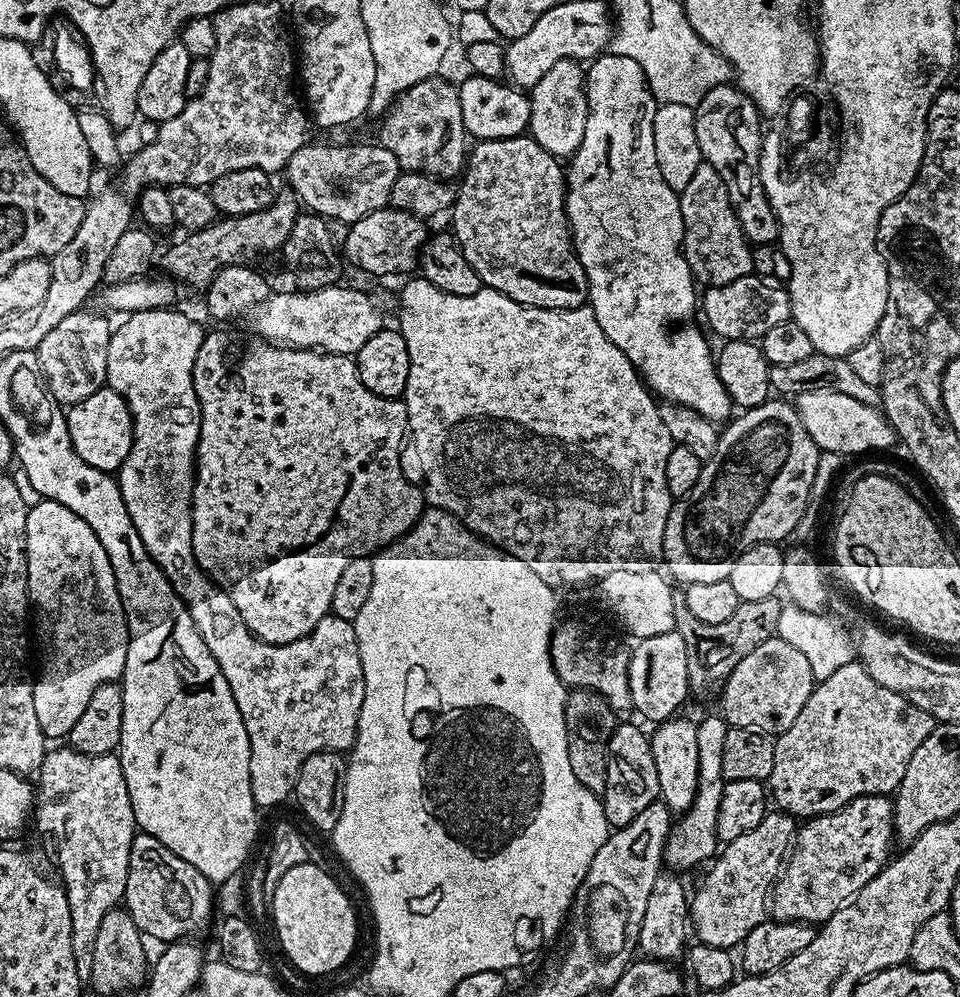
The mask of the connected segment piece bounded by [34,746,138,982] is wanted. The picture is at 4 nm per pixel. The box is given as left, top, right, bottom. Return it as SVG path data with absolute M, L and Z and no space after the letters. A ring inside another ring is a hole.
M63 746L57 752L49 751L38 769L38 797L34 806L34 828L44 836L49 836L56 843L56 864L60 867L59 879L64 893L68 895L70 906L70 942L74 946L74 966L78 966L81 981L89 981L94 970L94 942L102 926L102 918L124 899L130 846L138 831L136 815L130 802L126 778L122 774L120 757L116 754L107 756L87 756L73 752L71 747Z

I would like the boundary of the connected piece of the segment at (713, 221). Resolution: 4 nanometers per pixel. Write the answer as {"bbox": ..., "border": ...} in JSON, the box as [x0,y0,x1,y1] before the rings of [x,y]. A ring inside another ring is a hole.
{"bbox":[678,163,753,288],"border":[[[700,163],[690,183],[678,195],[684,223],[684,257],[693,277],[701,285],[713,288],[749,275],[752,272],[753,245],[742,234],[742,226],[738,226],[726,182],[722,182],[718,170]]]}

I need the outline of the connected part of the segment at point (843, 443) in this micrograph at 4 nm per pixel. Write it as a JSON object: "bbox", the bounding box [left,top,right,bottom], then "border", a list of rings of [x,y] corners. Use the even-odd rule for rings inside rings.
{"bbox":[794,389,894,454],"border":[[[828,389],[810,390],[797,395],[794,403],[796,413],[802,418],[802,426],[806,426],[810,438],[814,438],[814,442],[821,452],[839,452],[841,454],[847,454],[847,452],[872,452],[875,448],[888,448],[891,444],[894,444],[892,423],[888,421],[888,417],[884,415],[880,408],[871,408],[862,402],[858,402],[855,398]]]}

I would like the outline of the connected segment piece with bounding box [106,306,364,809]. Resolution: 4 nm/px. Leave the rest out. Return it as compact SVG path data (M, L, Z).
M173 306L171 308L130 312L121 319L124 321L120 325L117 323L113 327L110 350L106 354L106 384L107 387L113 388L115 392L126 398L128 409L132 415L132 449L130 454L126 454L126 462L122 462L118 473L118 483L122 494L122 502L126 502L126 510L130 514L130 522L134 522L134 530L138 530L150 558L154 558L154 562L166 574L172 588L184 599L184 605L187 606L189 614L194 618L196 629L202 634L210 654L214 654L214 658L234 694L234 702L242 714L242 722L246 726L246 734L250 738L250 786L252 787L252 797L256 799L257 805L261 809L272 808L275 804L282 803L287 796L289 799L293 795L296 776L300 773L300 768L306 762L306 758L310 758L310 754L327 751L344 754L356 743L356 723L360 717L362 698L364 697L362 658L358 654L358 638L354 634L352 621L331 614L324 616L322 622L318 622L316 629L300 640L295 640L289 644L267 644L262 642L248 629L246 622L242 622L234 602L230 602L228 595L198 566L198 562L194 558L194 546L192 545L192 491L196 485L196 447L200 437L200 403L198 402L198 394L194 390L194 358L198 358L198 346L202 346L206 332L205 329L200 329L198 321L191 320L186 313L179 312L178 309L179 307Z

